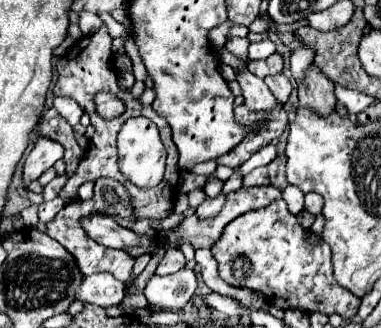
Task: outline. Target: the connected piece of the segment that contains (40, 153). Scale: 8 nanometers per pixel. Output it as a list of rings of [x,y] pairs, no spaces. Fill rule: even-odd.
[[[40,137],[34,145],[34,149],[30,151],[30,155],[24,161],[24,169],[22,169],[22,179],[24,179],[24,187],[32,181],[38,179],[48,167],[52,167],[58,159],[62,159],[64,155],[64,147],[60,143],[56,143],[54,139],[44,139]]]

